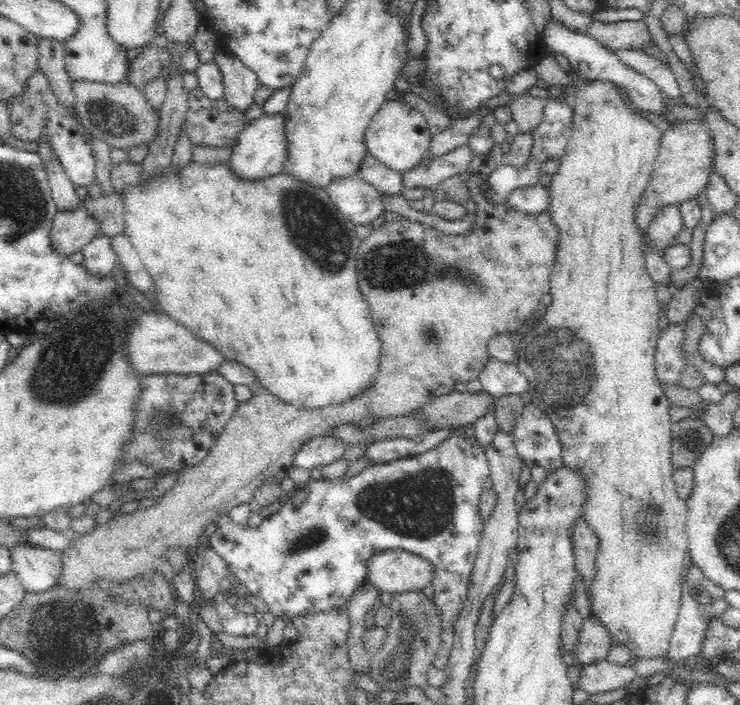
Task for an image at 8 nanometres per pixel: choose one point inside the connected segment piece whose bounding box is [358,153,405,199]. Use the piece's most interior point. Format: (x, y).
(388, 182)

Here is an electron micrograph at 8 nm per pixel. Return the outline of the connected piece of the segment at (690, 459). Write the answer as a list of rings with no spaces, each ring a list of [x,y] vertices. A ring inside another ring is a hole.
[[[702,419],[684,420],[673,431],[672,466],[675,469],[693,467],[704,450],[716,438]]]

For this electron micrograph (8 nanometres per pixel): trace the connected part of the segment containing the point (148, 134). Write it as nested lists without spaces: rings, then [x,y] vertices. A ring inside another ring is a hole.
[[[72,81],[76,109],[81,124],[113,149],[131,150],[138,144],[149,146],[159,137],[160,110],[147,99],[145,92],[130,82],[116,84]]]

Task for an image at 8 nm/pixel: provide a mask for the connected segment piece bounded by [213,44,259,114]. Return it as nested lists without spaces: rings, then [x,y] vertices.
[[[217,44],[213,60],[222,73],[223,103],[232,106],[242,114],[253,103],[252,96],[259,85],[256,73],[248,68],[231,50],[228,50],[228,46]]]

